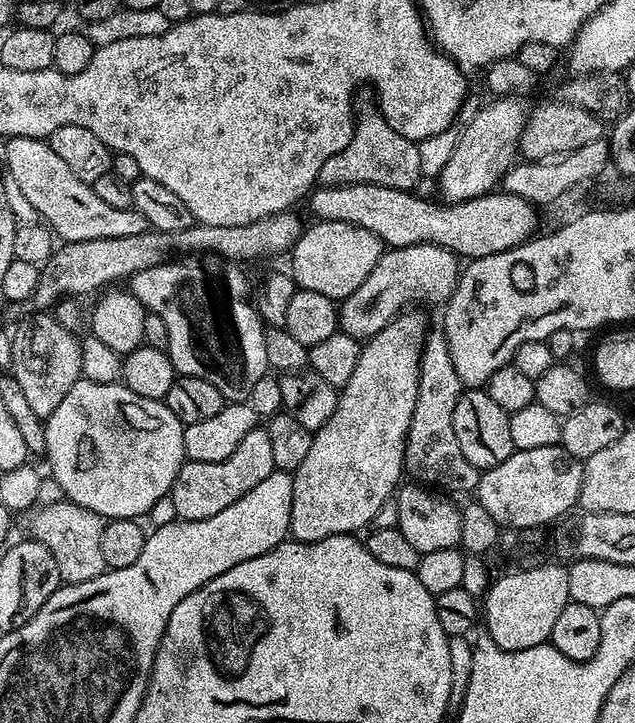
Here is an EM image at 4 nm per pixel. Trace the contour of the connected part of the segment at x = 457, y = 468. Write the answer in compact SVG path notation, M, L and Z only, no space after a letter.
M429 331L420 359L420 394L408 431L404 466L413 481L448 494L475 493L482 475L481 469L475 468L466 454L462 454L462 446L458 446L458 437L454 434L454 406L458 406L458 398L463 391L464 383L454 368L450 346L443 331Z

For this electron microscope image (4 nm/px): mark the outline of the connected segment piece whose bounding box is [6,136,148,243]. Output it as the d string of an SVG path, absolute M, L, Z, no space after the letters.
M11 136L6 144L8 144L8 170L15 186L23 198L41 215L39 217L48 224L59 241L72 243L96 241L98 238L130 237L148 230L145 219L142 214L138 214L136 209L109 206L103 202L102 198L93 192L91 185L75 177L70 166L58 154L55 154L47 141Z

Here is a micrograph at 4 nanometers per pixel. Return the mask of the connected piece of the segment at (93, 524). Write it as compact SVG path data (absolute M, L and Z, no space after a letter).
M60 498L57 504L48 504L44 509L31 513L32 521L28 528L31 539L42 542L46 550L58 562L58 574L64 584L90 582L90 578L98 578L106 570L102 558L102 530L106 523L104 517L94 514L94 510L86 510L73 504L67 498Z

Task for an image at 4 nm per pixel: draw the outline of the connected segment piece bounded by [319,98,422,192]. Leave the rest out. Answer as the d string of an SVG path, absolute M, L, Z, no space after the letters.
M359 101L356 112L356 129L350 138L350 146L346 150L338 150L334 158L326 158L322 162L319 183L325 188L330 186L346 186L347 184L373 184L374 186L390 186L403 192L415 189L415 184L422 180L422 158L417 141L402 138L394 126L386 122L380 113L377 101Z

